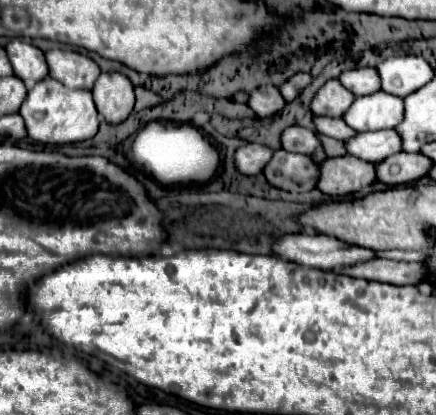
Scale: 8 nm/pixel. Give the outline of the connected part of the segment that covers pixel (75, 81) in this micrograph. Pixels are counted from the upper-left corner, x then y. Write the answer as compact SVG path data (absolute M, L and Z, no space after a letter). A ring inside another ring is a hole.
M60 48L48 50L46 62L48 62L48 74L68 88L92 90L100 74L100 68L92 58L74 50L60 50ZM86 68L88 68L88 76L86 76Z

